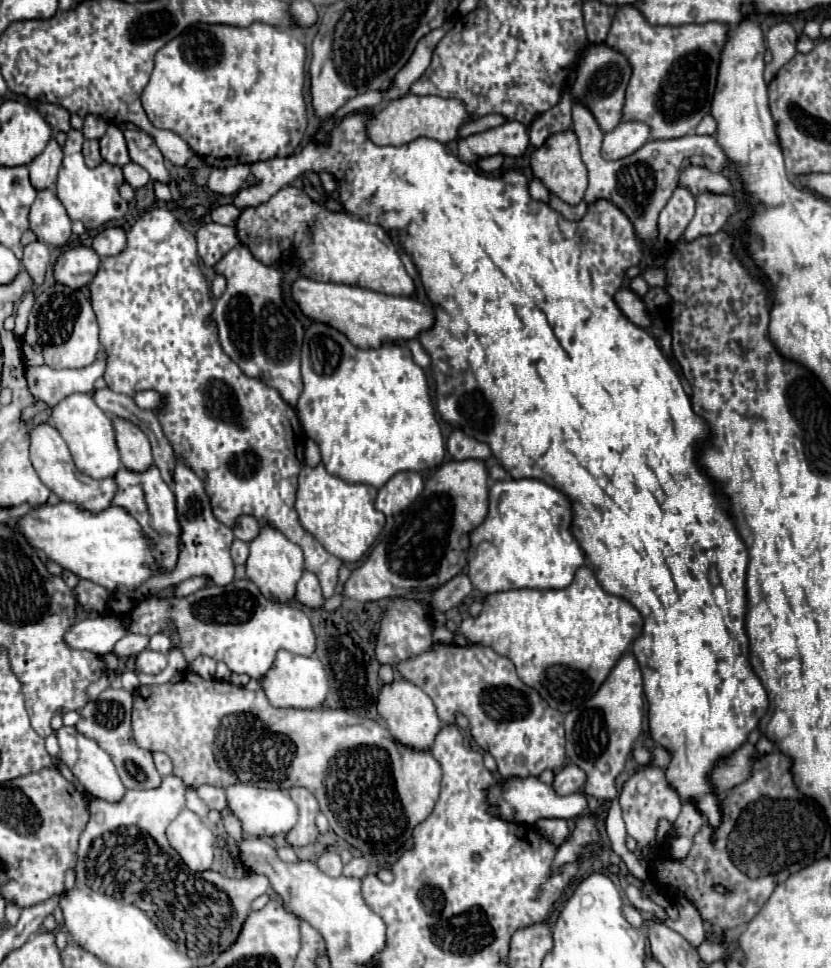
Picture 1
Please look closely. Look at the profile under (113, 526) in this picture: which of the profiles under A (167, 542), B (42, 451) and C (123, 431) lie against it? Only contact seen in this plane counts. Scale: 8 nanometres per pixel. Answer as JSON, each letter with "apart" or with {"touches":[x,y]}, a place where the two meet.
{"A":{"touches":[140,528]},"B":{"touches":[84,509]},"C":"apart"}

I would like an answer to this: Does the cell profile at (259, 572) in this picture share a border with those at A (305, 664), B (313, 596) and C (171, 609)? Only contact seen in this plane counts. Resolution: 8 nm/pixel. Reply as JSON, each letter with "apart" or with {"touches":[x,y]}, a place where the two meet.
{"A":"apart","B":{"touches":[296,586]},"C":{"touches":[264,593]}}

